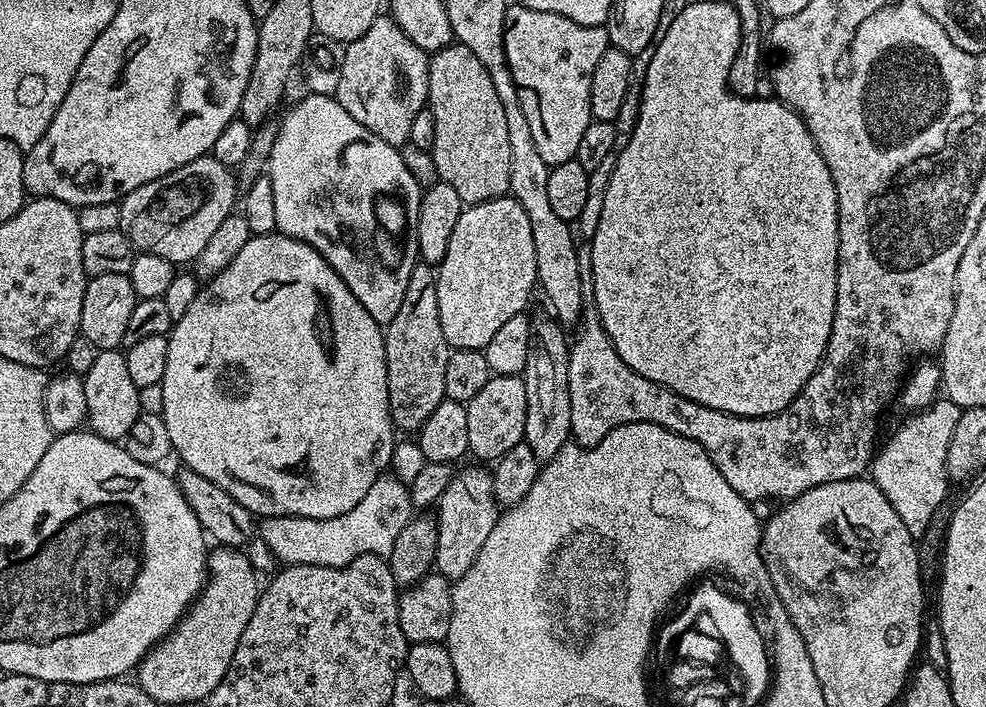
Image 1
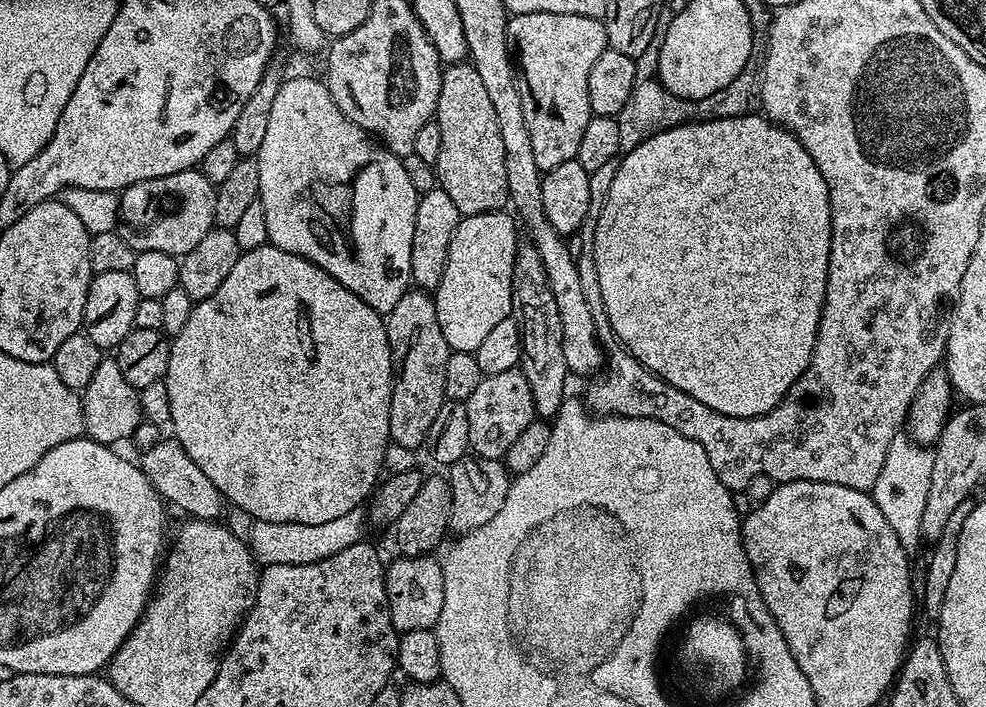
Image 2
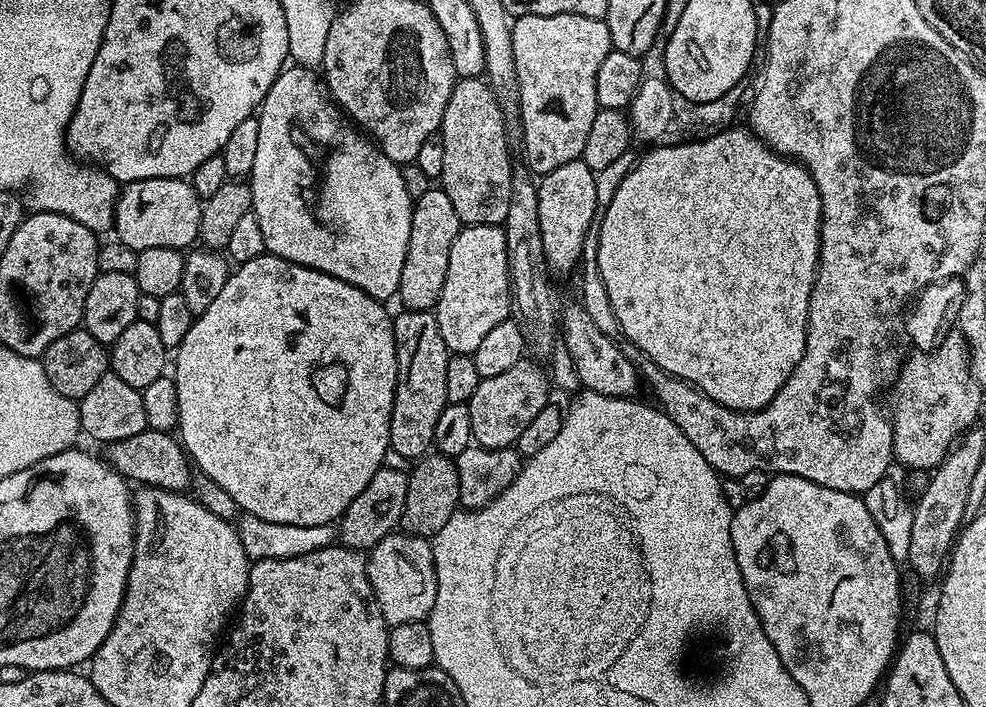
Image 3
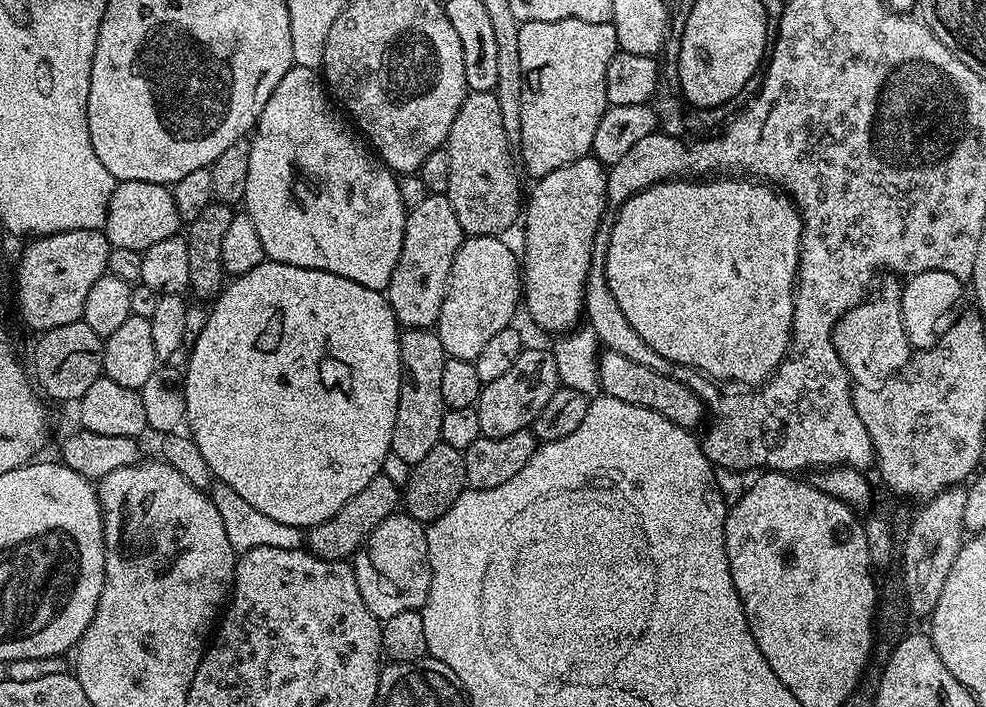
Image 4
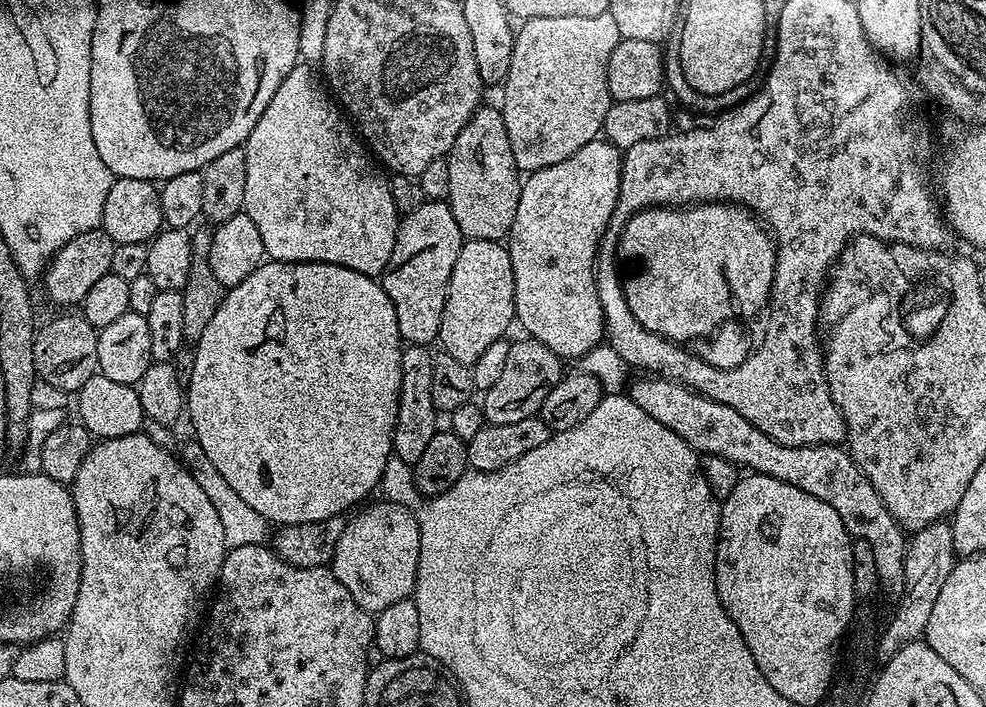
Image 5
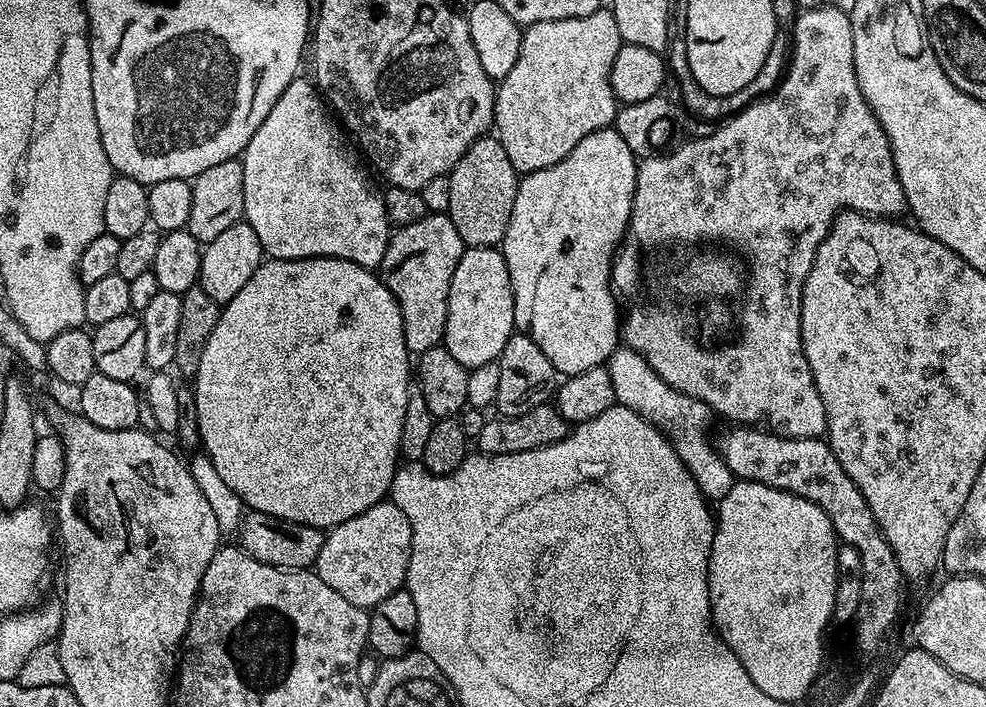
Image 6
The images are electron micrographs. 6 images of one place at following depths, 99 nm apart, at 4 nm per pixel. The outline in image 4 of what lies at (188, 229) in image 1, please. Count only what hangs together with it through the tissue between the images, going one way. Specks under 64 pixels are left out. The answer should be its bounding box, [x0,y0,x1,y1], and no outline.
[102,180,182,254]

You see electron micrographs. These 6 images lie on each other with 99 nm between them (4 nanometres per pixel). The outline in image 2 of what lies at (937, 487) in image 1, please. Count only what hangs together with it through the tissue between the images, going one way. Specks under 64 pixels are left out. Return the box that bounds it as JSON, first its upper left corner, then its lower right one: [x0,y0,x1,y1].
[870,433,933,552]

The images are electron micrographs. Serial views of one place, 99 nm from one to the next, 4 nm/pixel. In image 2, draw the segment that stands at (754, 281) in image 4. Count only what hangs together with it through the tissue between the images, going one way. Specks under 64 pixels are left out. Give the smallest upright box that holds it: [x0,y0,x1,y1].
[594,118,832,420]

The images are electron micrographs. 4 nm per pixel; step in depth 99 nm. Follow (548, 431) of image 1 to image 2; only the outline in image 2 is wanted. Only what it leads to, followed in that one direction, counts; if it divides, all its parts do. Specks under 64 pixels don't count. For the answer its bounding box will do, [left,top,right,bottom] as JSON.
[512,242,570,418]

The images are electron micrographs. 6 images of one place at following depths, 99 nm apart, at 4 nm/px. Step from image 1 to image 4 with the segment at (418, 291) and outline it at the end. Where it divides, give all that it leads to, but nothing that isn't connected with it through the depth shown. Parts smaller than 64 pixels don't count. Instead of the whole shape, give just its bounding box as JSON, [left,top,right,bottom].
[392,328,446,465]

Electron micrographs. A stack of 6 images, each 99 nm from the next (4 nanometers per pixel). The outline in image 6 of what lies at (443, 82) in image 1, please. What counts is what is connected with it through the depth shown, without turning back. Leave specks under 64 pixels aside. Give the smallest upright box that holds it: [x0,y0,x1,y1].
[446,134,521,248]

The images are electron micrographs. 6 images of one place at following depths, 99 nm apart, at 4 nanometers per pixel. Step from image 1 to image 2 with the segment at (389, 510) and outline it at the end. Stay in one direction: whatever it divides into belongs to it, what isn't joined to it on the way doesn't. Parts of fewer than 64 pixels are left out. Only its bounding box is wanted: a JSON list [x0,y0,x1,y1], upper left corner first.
[248,509,364,567]

